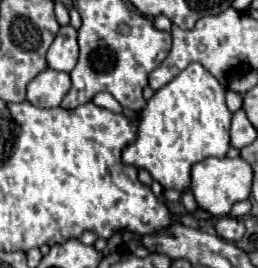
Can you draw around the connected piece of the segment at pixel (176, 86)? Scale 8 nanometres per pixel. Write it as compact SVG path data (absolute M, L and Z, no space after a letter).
M198 62L184 68L170 84L160 88L144 110L124 110L126 116L140 116L138 138L122 152L122 162L146 168L162 188L186 192L192 182L192 166L208 156L224 158L230 150L232 112L226 106L224 86Z

